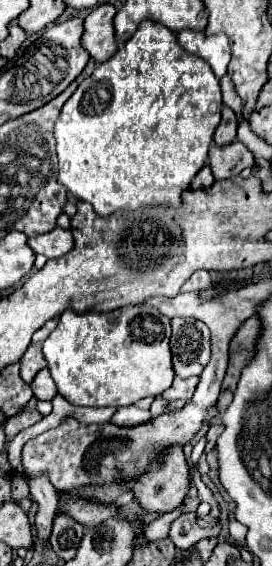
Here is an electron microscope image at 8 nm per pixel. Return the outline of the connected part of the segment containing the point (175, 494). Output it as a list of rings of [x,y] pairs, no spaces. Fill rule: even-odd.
[[[172,447],[164,453],[160,461],[156,461],[144,475],[140,477],[124,477],[120,479],[128,483],[140,501],[140,505],[148,511],[172,511],[182,505],[184,495],[188,493],[188,463],[182,453],[182,447]]]

